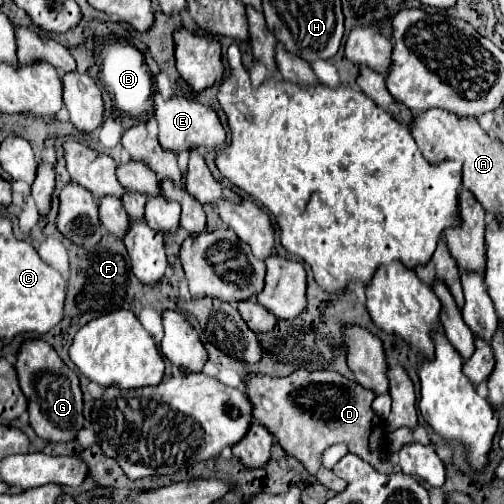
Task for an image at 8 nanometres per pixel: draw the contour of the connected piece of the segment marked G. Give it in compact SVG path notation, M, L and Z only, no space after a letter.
M41 338L23 344L17 356L17 374L21 390L29 402L29 424L35 434L47 442L69 442L85 426L83 392L77 374L57 356L57 352Z

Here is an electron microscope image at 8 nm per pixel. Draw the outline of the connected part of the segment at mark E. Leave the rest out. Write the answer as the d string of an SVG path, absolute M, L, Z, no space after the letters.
M155 94L155 118L159 124L159 142L169 152L191 152L193 148L221 148L225 146L225 130L211 108L201 106L199 102L183 96L173 96L171 100L163 100L161 94Z

